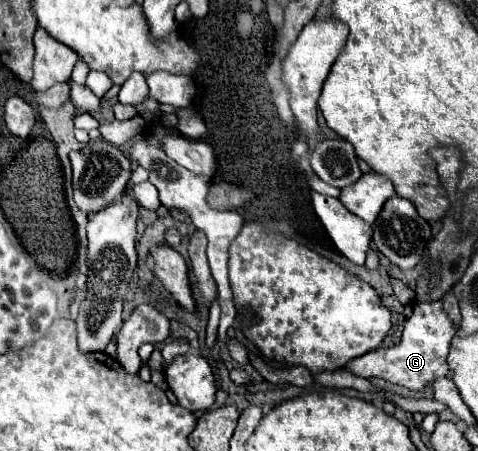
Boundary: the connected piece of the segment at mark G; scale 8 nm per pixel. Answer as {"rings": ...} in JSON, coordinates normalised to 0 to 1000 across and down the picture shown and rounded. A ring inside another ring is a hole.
{"rings":[[[874,670],[866,674],[862,701],[849,710],[849,732],[841,741],[837,763],[812,776],[778,776],[745,798],[732,798],[720,816],[757,838],[791,834],[824,851],[849,856],[858,865],[883,865],[912,834],[941,834],[933,789],[937,789],[941,754],[950,749],[950,741],[954,732],[941,718],[937,701],[929,696],[921,670]]]}

